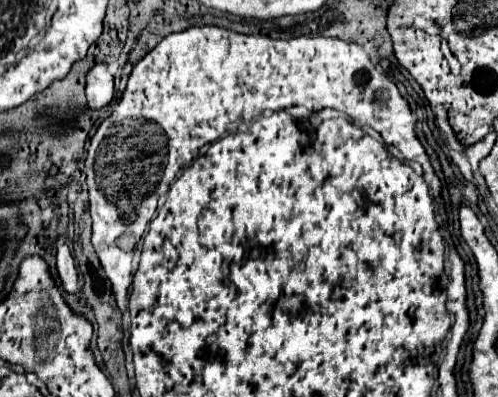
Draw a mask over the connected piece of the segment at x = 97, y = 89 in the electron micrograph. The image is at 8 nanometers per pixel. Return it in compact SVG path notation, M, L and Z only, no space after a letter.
M105 63L95 65L87 75L87 107L101 109L113 99L113 77L107 71Z

